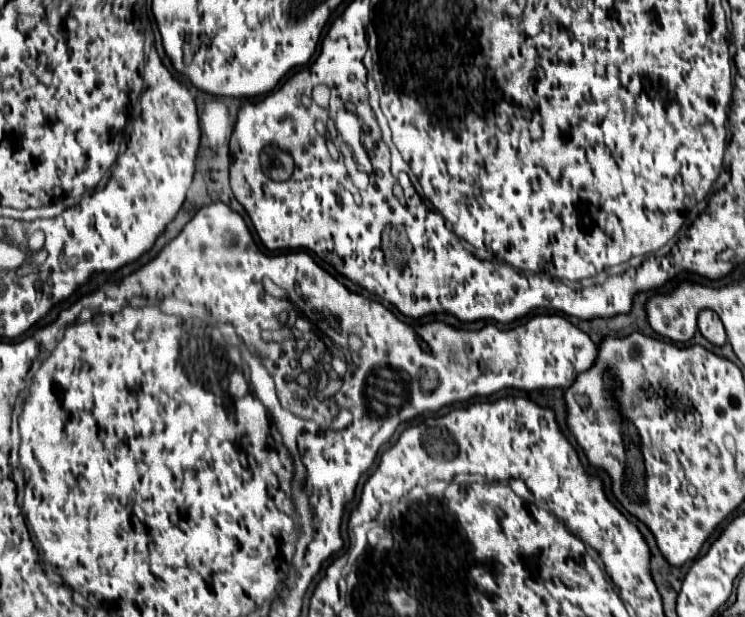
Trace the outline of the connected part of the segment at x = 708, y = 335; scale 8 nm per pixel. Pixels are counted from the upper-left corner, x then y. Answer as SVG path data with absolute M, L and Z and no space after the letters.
M705 309L705 311L699 313L699 331L709 343L713 343L717 347L723 347L725 341L727 341L723 323L721 323L719 315L715 311L711 311L711 309Z

